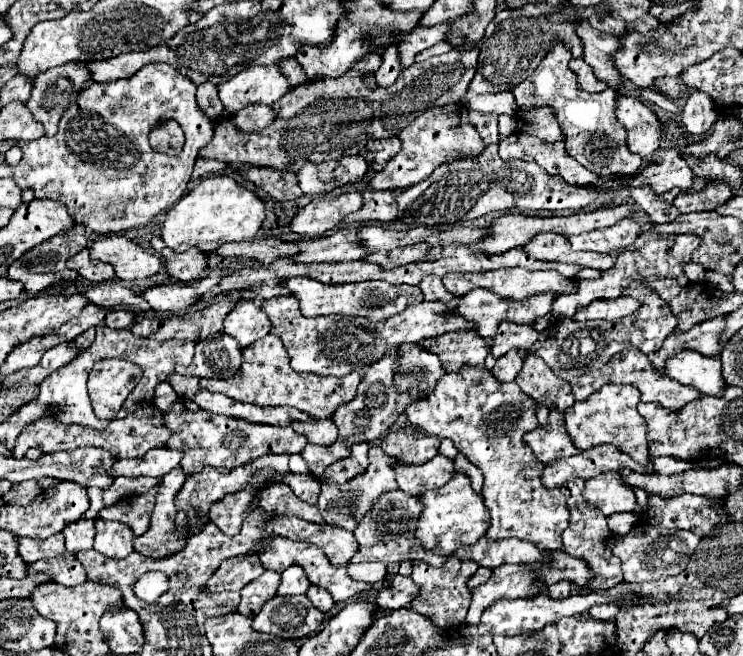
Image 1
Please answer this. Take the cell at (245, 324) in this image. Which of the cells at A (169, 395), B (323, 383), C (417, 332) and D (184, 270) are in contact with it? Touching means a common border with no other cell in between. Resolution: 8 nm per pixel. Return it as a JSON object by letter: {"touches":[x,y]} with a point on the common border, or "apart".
{"A":"apart","B":{"touches":[257,340]},"C":{"touches":[267,314]},"D":"apart"}

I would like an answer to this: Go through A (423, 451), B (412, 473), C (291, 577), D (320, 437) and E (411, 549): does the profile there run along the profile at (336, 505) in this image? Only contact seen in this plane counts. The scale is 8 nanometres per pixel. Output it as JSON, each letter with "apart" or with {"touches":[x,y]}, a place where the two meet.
{"A":{"touches":[387,453]},"B":{"touches":[396,475]},"C":"apart","D":"apart","E":{"touches":[379,496]}}

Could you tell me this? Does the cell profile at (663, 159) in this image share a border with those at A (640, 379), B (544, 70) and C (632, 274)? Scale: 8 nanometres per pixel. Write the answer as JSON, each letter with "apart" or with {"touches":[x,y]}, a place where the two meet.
{"A":"apart","B":{"touches":[639,170]},"C":"apart"}

